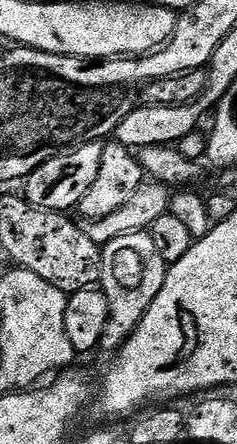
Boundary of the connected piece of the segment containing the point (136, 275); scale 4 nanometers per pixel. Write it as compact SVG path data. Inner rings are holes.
M150 230L117 237L113 241L102 244L101 250L103 253L101 290L109 301L111 314L109 325L105 325L101 347L102 350L115 353L137 329L149 305L153 305L153 297L161 293L161 285L165 285L169 264L163 259L161 249L157 249L157 241L153 241Z

